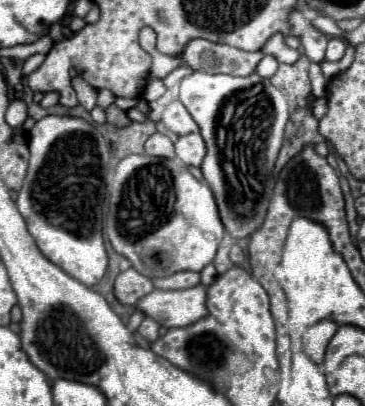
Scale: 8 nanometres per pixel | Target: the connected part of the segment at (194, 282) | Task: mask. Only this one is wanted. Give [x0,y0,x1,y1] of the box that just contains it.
[153,271,201,289]

